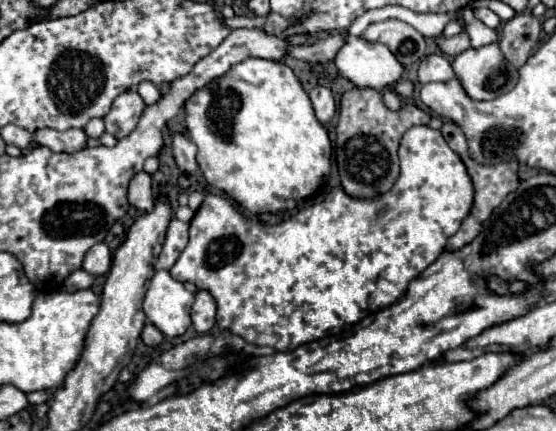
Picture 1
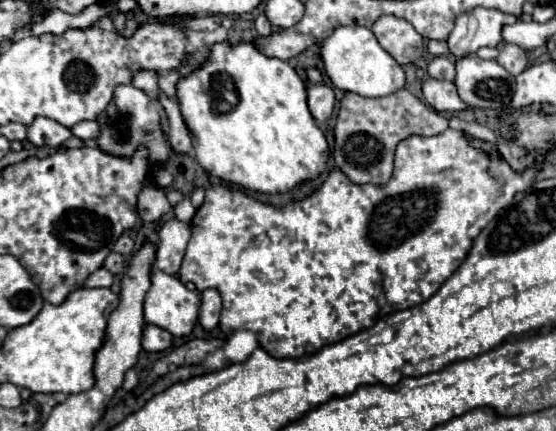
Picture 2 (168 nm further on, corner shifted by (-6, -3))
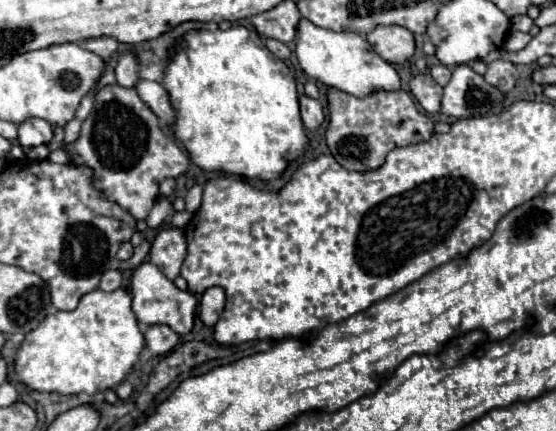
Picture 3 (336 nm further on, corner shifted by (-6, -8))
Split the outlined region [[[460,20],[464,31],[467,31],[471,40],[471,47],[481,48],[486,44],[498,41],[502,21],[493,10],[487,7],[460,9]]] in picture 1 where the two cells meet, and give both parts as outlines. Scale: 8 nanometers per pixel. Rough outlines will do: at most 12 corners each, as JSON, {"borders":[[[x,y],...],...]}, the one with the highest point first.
{"borders":[[[474,8],[460,9],[460,20],[471,47],[498,41],[498,30],[488,28]],[[487,7],[474,9],[474,15],[488,28],[501,30],[502,21]]]}

